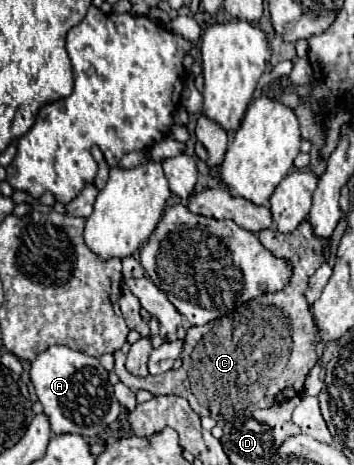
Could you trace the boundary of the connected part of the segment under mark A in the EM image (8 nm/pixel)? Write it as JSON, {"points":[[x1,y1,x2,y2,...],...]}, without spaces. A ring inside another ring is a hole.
{"points":[[49,346,31,362,29,376,53,434,81,434,93,438,119,418,121,404,113,394,109,374,93,356,67,346]]}

